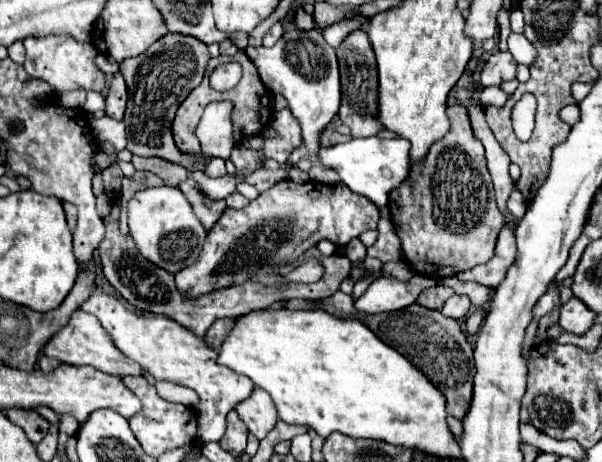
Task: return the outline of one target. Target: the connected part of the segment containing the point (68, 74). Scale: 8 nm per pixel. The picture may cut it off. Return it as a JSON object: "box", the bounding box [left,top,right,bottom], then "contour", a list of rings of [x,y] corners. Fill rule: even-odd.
{"box":[24,36,106,92],"contour":[[[48,36],[48,38],[26,38],[26,62],[24,68],[32,78],[40,78],[48,82],[56,92],[70,92],[70,90],[96,90],[102,92],[106,86],[104,72],[94,64],[96,48],[92,44],[82,44],[70,36]]]}

